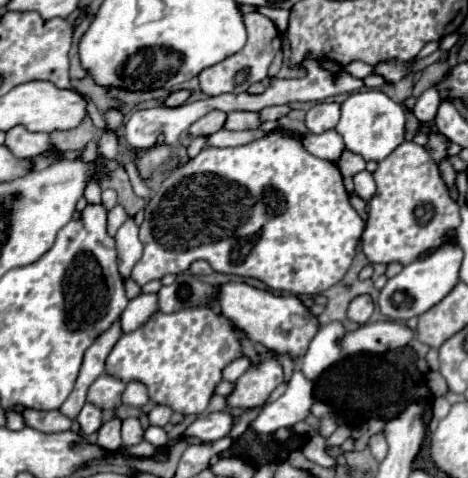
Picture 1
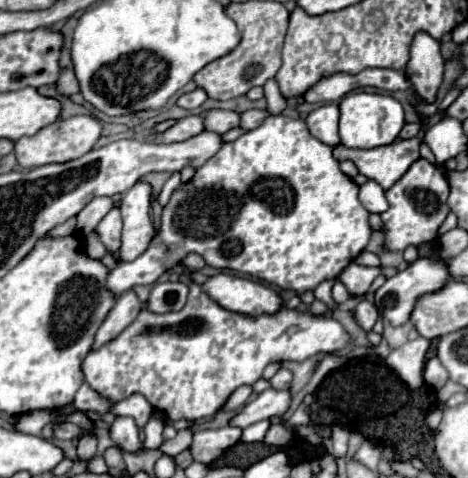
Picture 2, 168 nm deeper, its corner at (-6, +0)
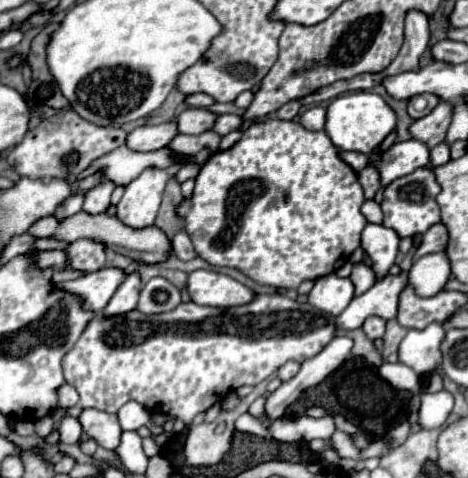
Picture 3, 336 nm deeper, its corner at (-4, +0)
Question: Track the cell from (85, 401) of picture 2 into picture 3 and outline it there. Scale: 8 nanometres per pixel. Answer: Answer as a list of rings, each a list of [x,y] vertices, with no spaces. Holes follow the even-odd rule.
[[[62,385],[58,393],[58,405],[60,407],[74,407],[80,401],[80,395],[72,385]]]

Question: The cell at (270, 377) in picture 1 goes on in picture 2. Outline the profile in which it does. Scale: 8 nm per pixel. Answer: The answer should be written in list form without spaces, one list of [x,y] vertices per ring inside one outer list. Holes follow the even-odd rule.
[[[280,367],[278,373],[272,377],[270,383],[272,383],[274,389],[288,389],[288,387],[290,387],[290,381],[292,381],[292,371]]]

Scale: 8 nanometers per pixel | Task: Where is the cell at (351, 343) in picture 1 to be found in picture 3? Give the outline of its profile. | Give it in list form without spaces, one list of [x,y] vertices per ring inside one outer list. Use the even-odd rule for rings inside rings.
[[[258,295],[252,303],[248,305],[240,305],[240,307],[228,307],[228,309],[220,309],[220,307],[208,307],[208,305],[198,305],[194,301],[188,301],[188,303],[180,303],[176,309],[168,311],[168,313],[158,313],[158,315],[144,315],[140,313],[138,309],[134,309],[132,313],[124,313],[120,317],[112,317],[112,319],[104,319],[102,315],[96,315],[90,325],[86,327],[86,331],[82,333],[80,341],[74,345],[74,349],[64,357],[62,361],[62,369],[64,369],[64,379],[66,383],[70,383],[72,387],[78,389],[80,393],[80,405],[82,407],[94,407],[94,409],[100,409],[100,411],[106,411],[106,413],[116,413],[128,399],[134,399],[138,401],[140,405],[144,405],[148,411],[152,413],[164,413],[168,415],[170,419],[180,419],[184,421],[186,425],[192,423],[192,419],[198,415],[198,413],[204,413],[206,409],[210,409],[214,403],[222,401],[230,391],[238,389],[238,387],[244,387],[244,385],[258,385],[260,381],[268,379],[270,375],[274,375],[286,361],[306,361],[314,355],[318,355],[326,345],[328,341],[332,341],[334,337],[334,317],[330,313],[324,313],[320,309],[316,309],[314,305],[310,303],[298,303],[298,301],[292,301],[288,299],[286,295]]]

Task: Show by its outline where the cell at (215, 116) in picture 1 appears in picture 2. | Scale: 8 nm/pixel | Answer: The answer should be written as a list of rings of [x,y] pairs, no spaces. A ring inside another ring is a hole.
[[[190,115],[190,117],[182,117],[178,119],[170,129],[166,129],[166,133],[158,133],[158,137],[154,137],[154,143],[176,143],[176,141],[186,141],[198,133],[204,131],[204,123],[202,117],[198,115]]]

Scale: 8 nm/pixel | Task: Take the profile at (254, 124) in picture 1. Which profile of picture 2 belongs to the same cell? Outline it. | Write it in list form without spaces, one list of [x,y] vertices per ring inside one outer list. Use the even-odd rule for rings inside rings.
[[[210,109],[204,113],[204,131],[212,131],[212,133],[226,133],[228,129],[238,127],[240,123],[240,115],[234,111],[224,111],[224,109]]]

